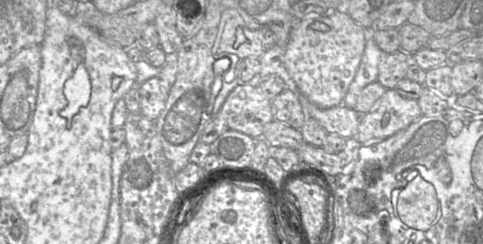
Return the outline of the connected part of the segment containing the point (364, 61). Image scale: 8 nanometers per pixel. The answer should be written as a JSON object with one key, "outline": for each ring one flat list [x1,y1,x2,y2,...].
{"outline":[[369,37,358,70,344,97,342,103,344,106,355,108,361,90,368,84,377,81,379,65,386,56,387,53,380,49,375,41]]}

